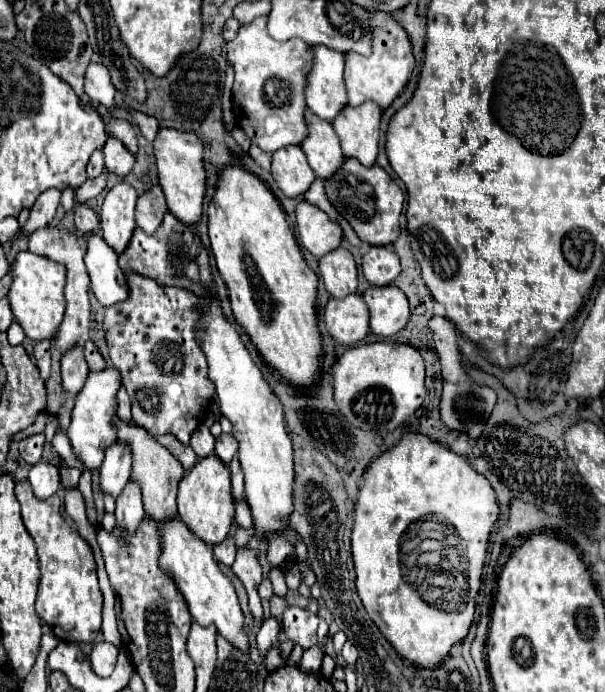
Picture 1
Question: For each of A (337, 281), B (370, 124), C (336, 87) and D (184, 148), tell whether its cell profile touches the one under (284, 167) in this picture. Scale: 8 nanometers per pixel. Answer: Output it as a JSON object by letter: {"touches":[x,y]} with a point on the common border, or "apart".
{"A":"apart","B":"apart","C":"apart","D":"apart"}

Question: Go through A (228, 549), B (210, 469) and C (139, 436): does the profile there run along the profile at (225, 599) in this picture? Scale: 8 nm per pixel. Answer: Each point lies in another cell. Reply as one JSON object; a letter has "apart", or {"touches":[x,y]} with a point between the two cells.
{"A":{"touches":[213,554]},"B":{"touches":[193,532]},"C":{"touches":[168,519]}}

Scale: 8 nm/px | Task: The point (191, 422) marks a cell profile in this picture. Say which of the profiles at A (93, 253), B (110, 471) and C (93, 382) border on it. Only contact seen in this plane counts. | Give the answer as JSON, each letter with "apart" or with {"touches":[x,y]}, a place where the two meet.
{"A":{"touches":[122,300]},"B":"apart","C":{"touches":[119,374]}}

